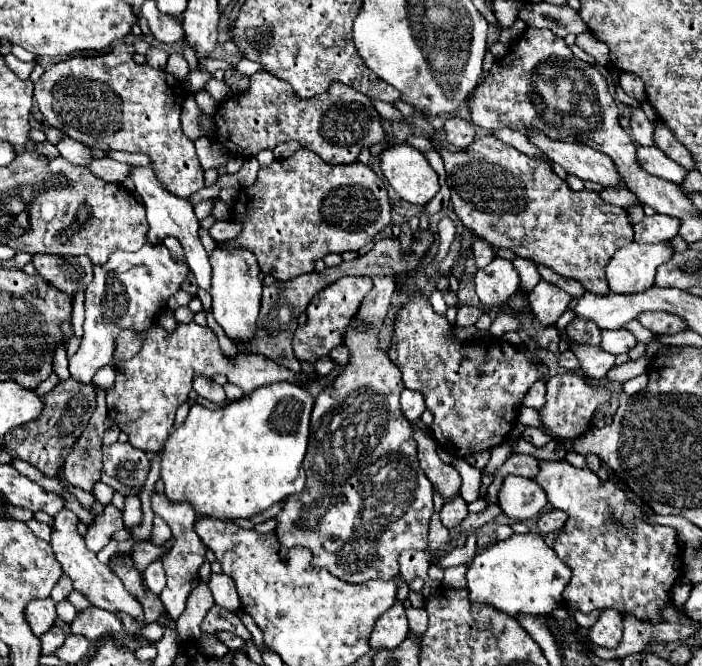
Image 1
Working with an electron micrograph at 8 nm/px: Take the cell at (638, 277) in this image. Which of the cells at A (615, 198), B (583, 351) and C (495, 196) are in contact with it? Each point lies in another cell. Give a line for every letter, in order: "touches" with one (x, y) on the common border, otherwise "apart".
A: apart
B: apart
C: touches (607, 262)

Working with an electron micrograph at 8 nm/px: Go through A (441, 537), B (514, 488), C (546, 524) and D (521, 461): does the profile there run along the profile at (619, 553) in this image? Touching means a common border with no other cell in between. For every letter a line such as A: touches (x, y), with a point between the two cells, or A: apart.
A: apart
B: touches (541, 487)
C: touches (565, 513)
D: touches (538, 470)

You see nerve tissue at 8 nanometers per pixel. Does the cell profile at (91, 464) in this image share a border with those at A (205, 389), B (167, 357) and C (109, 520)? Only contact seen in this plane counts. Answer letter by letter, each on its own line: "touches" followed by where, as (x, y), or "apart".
A: apart
B: touches (105, 404)
C: apart

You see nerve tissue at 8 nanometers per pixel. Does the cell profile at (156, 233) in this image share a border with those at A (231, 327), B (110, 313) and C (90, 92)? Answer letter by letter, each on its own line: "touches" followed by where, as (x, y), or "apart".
A: touches (211, 272)
B: touches (153, 243)
C: touches (164, 186)

